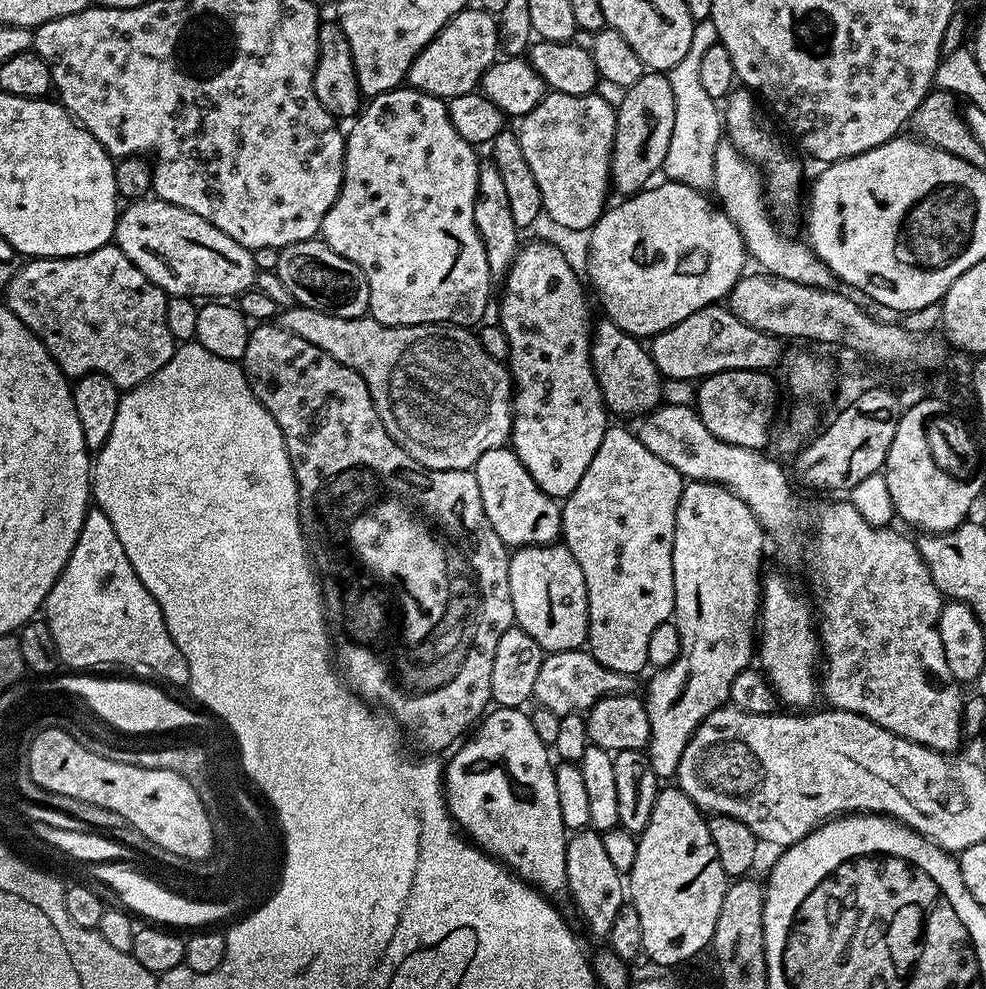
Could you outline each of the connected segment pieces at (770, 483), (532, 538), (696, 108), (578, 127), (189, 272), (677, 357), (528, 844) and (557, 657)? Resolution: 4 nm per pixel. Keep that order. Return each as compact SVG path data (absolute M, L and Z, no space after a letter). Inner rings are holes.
M661 403L653 408L651 412L641 415L638 423L640 425L635 425L634 428L636 437L640 439L642 446L646 446L646 450L650 450L650 454L658 454L658 458L662 458L662 462L667 462L669 466L674 466L674 470L678 470L678 474L689 481L701 480L702 482L711 482L711 484L720 484L724 488L729 488L734 494L738 494L738 498L742 498L746 502L746 506L750 506L756 520L760 523L761 528L764 529L767 539L771 543L773 540L780 547L781 558L792 568L804 567L808 571L808 576L812 579L813 586L816 587L816 596L820 599L820 608L818 604L818 635L824 659L822 664L823 699L825 696L832 708L840 708L844 712L853 712L859 716L864 716L870 722L874 722L910 742L925 744L927 748L932 748L936 752L955 753L960 740L962 741L960 715L964 709L965 697L960 696L961 685L954 678L954 674L950 674L950 666L946 662L946 650L942 650L942 638L936 629L942 607L942 597L934 586L934 578L930 578L930 570L920 556L919 547L913 541L911 544L902 533L895 532L895 527L879 528L878 526L870 526L870 522L866 522L866 518L862 518L862 514L858 514L858 510L854 510L854 506L849 504L847 499L836 498L840 500L832 500L829 504L807 504L806 501L799 500L792 493L792 488L788 485L787 478L780 476L783 474L784 468L782 465L776 464L774 457L767 456L767 451L758 448L734 446L730 442L722 442L722 438L710 434L706 422L702 422L702 418L695 407Z
M511 447L486 450L486 454L478 458L474 471L486 518L490 518L494 534L498 534L509 549L525 548L531 544L554 544L561 539L561 505L557 497L548 496L538 487Z
M712 19L695 21L692 26L690 50L686 50L678 66L666 73L670 90L674 90L674 131L670 133L670 146L666 150L662 172L663 175L668 175L665 177L673 184L685 184L701 190L712 188L714 154L722 143L721 109L717 101L712 100L702 87L702 57L706 55L706 50L710 50L710 46L716 43L718 41Z
M549 91L544 100L538 102L534 110L530 110L530 114L522 117L519 124L518 135L522 142L522 154L526 154L530 170L534 170L538 190L542 190L543 215L549 216L558 227L565 228L568 232L587 233L598 222L609 203L616 108L608 105L600 94L575 96Z
M136 198L129 204L132 205L130 205L125 212L123 209L123 211L117 215L114 243L117 248L122 250L122 254L126 254L126 258L130 258L130 262L134 262L134 266L138 266L138 270L142 270L142 274L146 274L146 278L150 278L150 282L154 282L168 296L191 296L193 298L238 298L243 294L243 292L249 291L249 289L255 285L258 269L254 262L254 258L252 257L253 249L242 246L238 242L234 242L234 238L230 238L230 234L222 234L222 230L218 230L218 226L210 226L210 222L206 222L206 218L198 218L198 214L190 214L190 210L182 210L182 206L174 206L170 202L155 198Z
M719 303L690 314L690 318L682 318L682 322L658 333L650 340L652 361L655 362L661 377L693 382L726 370L772 370L779 362L780 355L781 360L785 355L783 346L785 347L781 337L754 330L754 326L746 326L746 322L738 319L731 308Z
M493 707L479 721L475 731L452 754L448 764L446 760L444 768L444 802L460 831L481 852L486 852L493 860L500 861L520 879L527 880L533 888L545 894L560 891L563 893L568 886L566 846L569 833L563 824L562 808L558 804L554 760L550 755L549 745L544 744L542 738L538 738L531 715L519 708Z
M587 650L550 652L544 657L542 670L538 670L532 694L539 707L562 717L572 712L587 713L588 709L598 703L603 696L616 696L619 692L635 693L636 682L638 682L636 676L618 674L602 666Z

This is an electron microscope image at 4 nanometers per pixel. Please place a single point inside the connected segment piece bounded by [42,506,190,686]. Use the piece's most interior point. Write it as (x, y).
(99, 611)

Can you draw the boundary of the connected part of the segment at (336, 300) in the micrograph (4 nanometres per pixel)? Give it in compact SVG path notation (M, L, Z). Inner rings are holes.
M323 239L294 242L280 249L275 274L293 295L295 303L310 310L322 310L338 318L358 318L368 312L370 282L366 282L366 274L354 262L342 258L342 254L330 250Z

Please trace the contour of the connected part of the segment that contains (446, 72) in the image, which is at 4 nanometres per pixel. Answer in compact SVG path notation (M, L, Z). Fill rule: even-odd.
M469 6L459 12L443 30L412 60L407 87L417 88L431 96L451 98L477 91L480 79L500 52L496 16L479 6Z

